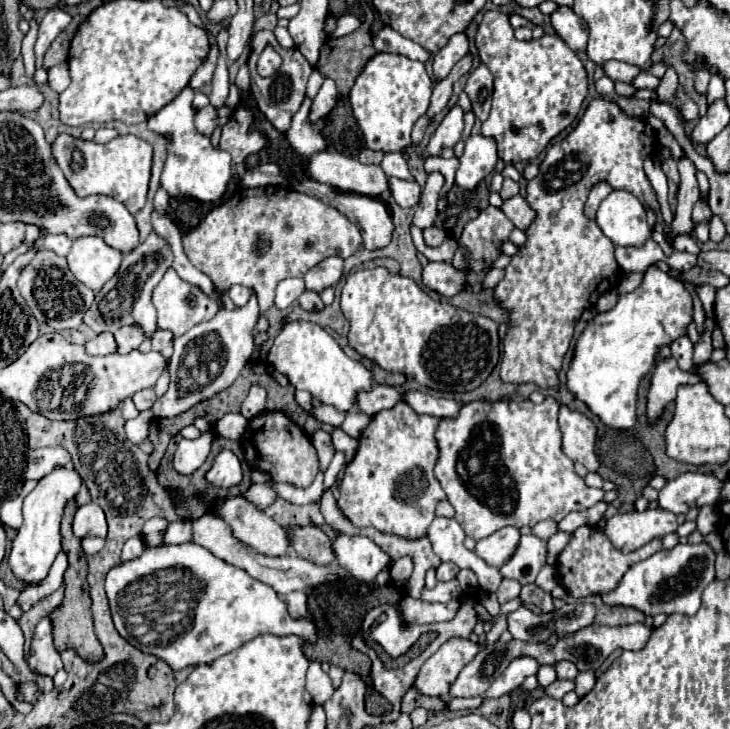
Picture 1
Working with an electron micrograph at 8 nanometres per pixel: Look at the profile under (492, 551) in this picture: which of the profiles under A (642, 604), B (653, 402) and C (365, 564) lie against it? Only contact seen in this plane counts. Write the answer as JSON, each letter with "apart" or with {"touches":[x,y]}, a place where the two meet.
{"A":"apart","B":"apart","C":"apart"}

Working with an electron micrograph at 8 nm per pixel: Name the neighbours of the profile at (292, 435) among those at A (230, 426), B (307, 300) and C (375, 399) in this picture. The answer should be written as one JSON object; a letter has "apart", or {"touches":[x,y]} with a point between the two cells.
{"A":{"touches":[243,430]},"B":"apart","C":"apart"}

